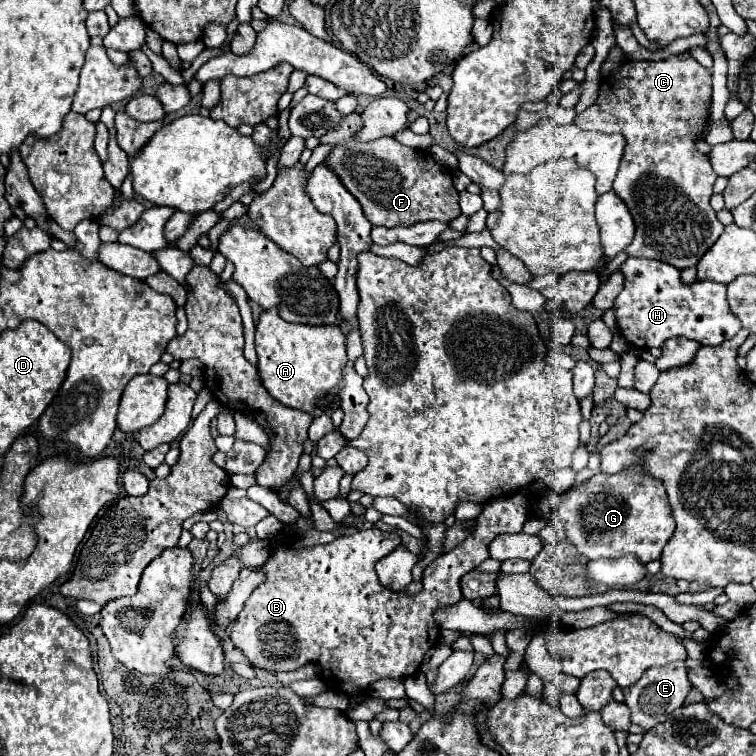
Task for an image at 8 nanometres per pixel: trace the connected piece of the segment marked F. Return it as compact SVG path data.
M359 113L345 115L337 127L321 137L321 143L335 145L327 157L327 165L341 177L345 189L361 203L365 217L373 225L397 227L431 219L449 223L461 215L459 193L453 187L453 177L431 157L431 153L405 147L397 139L371 143L349 141L349 133L353 133L357 125L361 125Z

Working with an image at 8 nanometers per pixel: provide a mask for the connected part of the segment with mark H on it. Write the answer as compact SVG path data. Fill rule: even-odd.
M629 257L621 271L625 275L625 287L617 295L613 309L619 333L637 349L661 347L669 337L685 337L701 345L719 345L741 329L741 321L729 309L725 297L727 285L723 283L707 279L685 285L681 281L681 269L655 259Z

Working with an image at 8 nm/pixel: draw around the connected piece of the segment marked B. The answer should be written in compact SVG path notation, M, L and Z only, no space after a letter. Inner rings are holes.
M517 493L517 495L509 495L509 497L501 497L501 499L493 499L489 503L483 505L483 511L481 515L477 517L477 527L471 535L467 535L455 549L447 551L445 557L439 557L435 559L430 565L426 567L423 572L423 591L419 593L407 593L407 591L391 591L387 587L383 587L379 583L379 577L375 573L375 563L379 559L383 559L385 555L389 555L391 551L395 551L401 543L401 537L397 533L385 533L385 531L379 531L379 529L365 529L365 531L359 531L359 533L353 533L353 535L343 535L343 537L337 537L335 541L327 543L327 545L317 545L317 547L311 547L311 549L303 549L303 551L293 551L293 545L289 541L281 543L275 553L271 553L269 561L265 563L265 573L267 573L267 579L251 593L251 597L245 601L245 607L243 611L237 615L235 619L235 625L233 625L233 631L231 631L231 641L233 645L249 659L251 665L259 667L259 669L267 669L267 671L293 671L305 663L319 663L321 665L321 679L325 681L325 685L329 689L335 689L335 691L343 691L345 695L349 693L365 693L375 681L379 679L387 679L387 677L411 677L419 671L419 665L425 657L425 653L437 643L439 639L439 625L433 617L433 613L437 609L443 609L443 607L449 607L449 605L455 605L463 599L463 593L461 593L461 587L459 587L459 581L465 573L473 571L477 565L481 565L487 557L489 557L489 543L497 537L497 535L503 535L503 533L521 533L523 529L523 523L527 521L531 513L531 505L529 505L529 495L527 493Z

